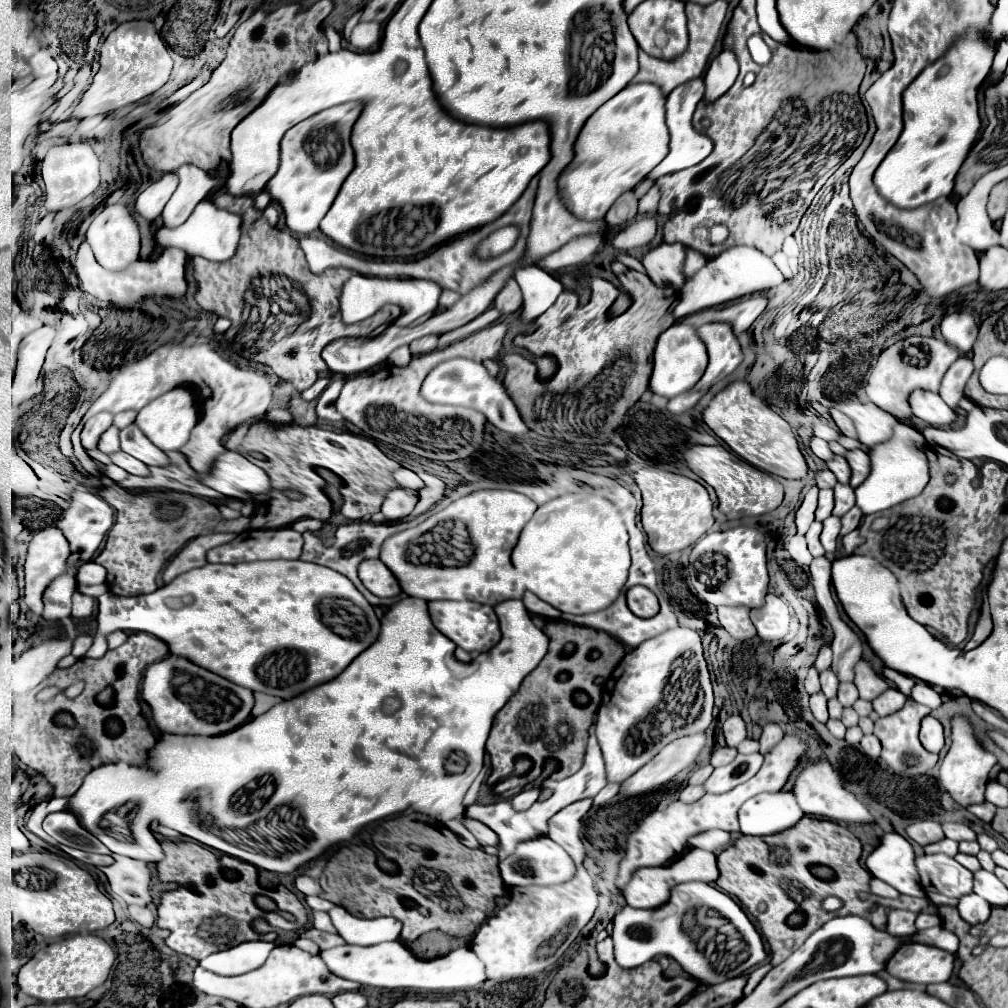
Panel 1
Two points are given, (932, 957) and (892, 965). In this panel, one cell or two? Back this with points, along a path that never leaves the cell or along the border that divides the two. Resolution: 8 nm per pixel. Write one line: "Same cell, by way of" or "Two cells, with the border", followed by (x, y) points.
Same cell, by way of (912, 961)

